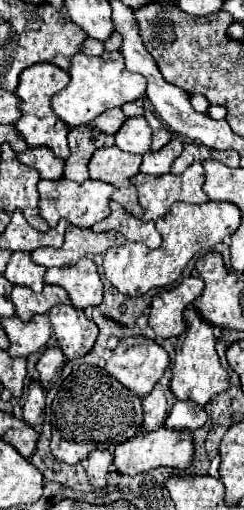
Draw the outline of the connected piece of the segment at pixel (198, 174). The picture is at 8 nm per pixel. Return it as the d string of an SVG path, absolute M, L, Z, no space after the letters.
M202 162L190 164L182 174L136 174L132 184L138 188L138 198L142 208L146 210L142 218L158 220L164 216L174 202L190 202L204 204L210 198L204 194L204 168Z

